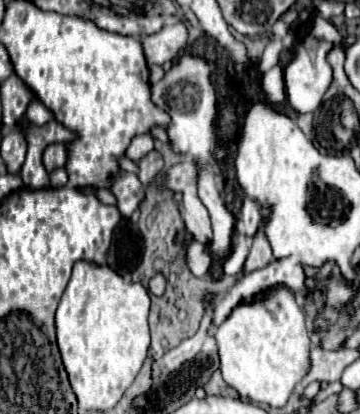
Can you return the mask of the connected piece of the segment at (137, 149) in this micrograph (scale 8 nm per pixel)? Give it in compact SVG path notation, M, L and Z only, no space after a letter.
M139 134L131 140L125 154L127 154L127 158L135 160L135 158L141 158L143 154L147 154L149 150L153 150L153 138L149 134Z

